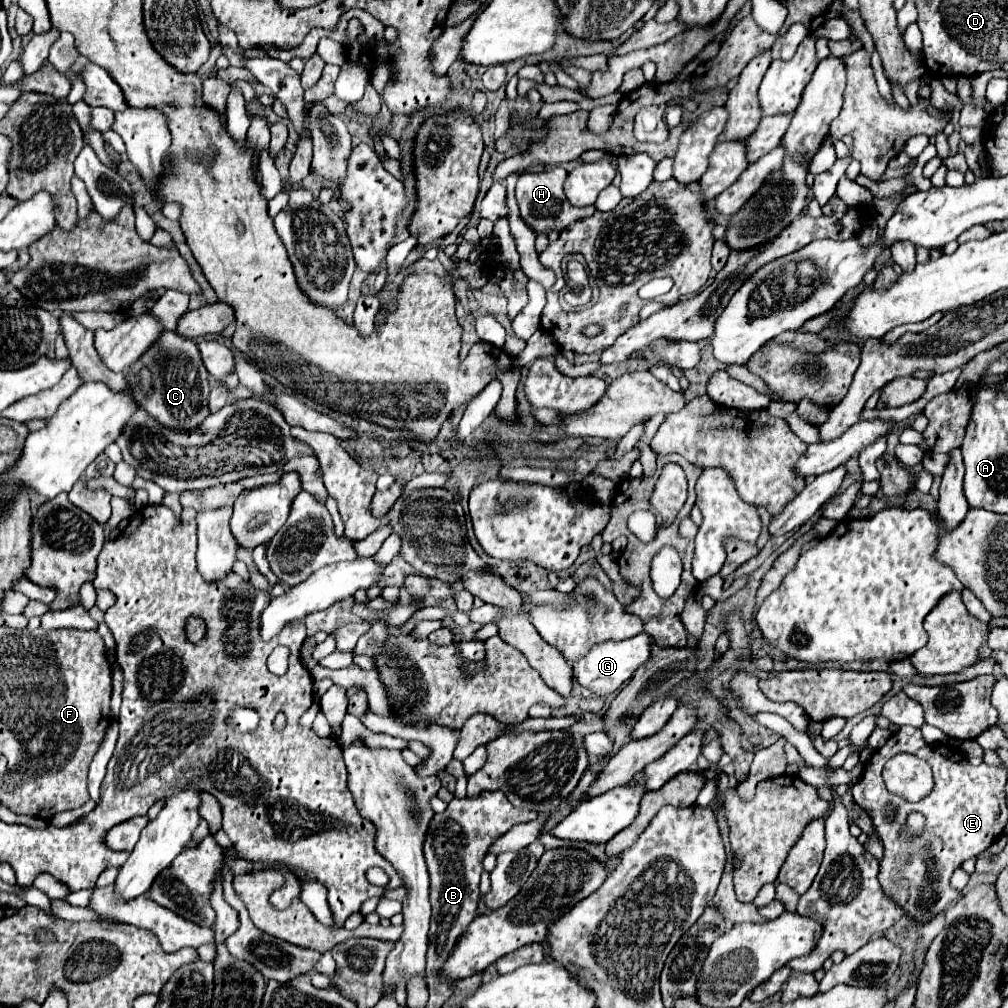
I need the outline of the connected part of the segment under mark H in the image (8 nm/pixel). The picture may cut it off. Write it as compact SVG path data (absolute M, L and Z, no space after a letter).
M551 167L545 169L541 173L523 173L517 181L517 189L515 189L515 197L517 197L517 205L521 211L521 219L539 235L547 235L549 231L561 231L565 227L569 227L573 221L581 221L589 215L593 215L597 209L595 207L583 207L577 209L573 207L565 193L563 193L563 183L565 183L567 171L563 167Z

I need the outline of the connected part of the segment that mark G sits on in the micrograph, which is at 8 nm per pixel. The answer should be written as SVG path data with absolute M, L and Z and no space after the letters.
M639 633L625 641L605 641L601 645L595 645L589 651L589 655L585 655L583 659L573 663L573 677L575 677L575 681L579 681L583 687L593 691L595 695L605 697L613 691L617 691L625 681L629 681L633 677L633 673L641 665L645 665L645 661L649 661L651 647L653 647L653 637L649 637L647 633Z

